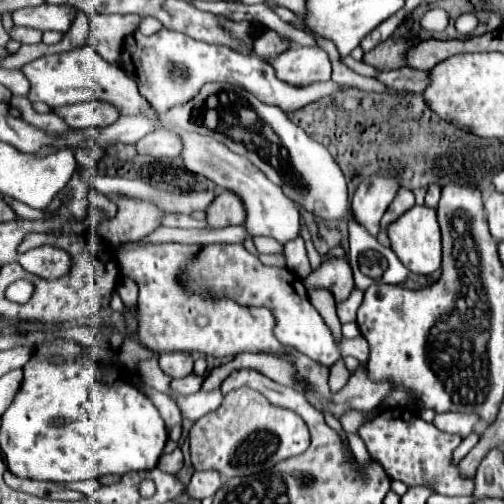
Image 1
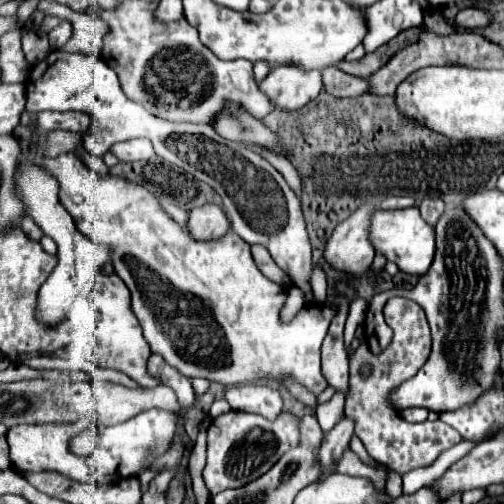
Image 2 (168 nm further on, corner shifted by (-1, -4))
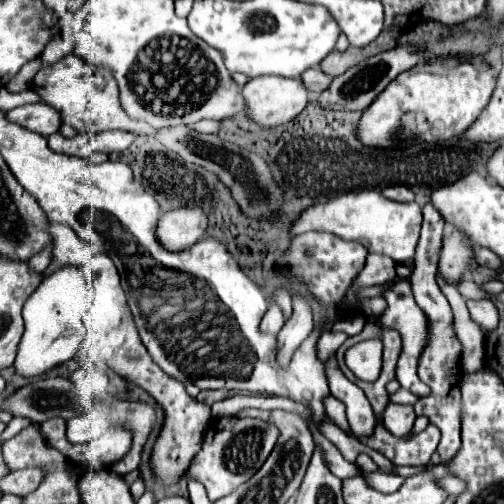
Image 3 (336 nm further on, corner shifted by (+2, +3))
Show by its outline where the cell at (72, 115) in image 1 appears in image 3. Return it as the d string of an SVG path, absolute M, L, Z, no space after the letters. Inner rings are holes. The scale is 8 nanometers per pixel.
M26 104L26 106L18 106L14 110L6 112L6 118L14 124L20 124L22 128L36 132L40 136L50 136L54 132L58 132L62 118L60 114L50 108L48 104Z

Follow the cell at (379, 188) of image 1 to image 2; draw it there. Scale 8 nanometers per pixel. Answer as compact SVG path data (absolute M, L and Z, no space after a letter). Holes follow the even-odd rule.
M363 203L343 223L339 223L327 241L325 259L339 271L361 275L373 263L375 249L369 241L373 203Z

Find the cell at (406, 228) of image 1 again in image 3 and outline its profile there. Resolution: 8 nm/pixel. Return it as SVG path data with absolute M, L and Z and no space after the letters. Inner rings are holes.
M376 190L364 192L348 192L344 196L336 196L324 204L308 206L290 226L292 234L302 232L330 232L342 240L354 240L364 244L370 254L386 254L396 262L406 262L414 256L422 224L422 208L416 202L392 202L384 198Z

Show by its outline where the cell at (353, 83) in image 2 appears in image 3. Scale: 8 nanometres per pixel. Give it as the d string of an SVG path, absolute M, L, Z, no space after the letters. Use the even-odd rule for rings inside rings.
M312 68L312 70L304 72L300 78L302 78L302 82L308 86L308 92L310 92L312 98L318 96L322 90L326 90L326 88L330 86L330 82L332 82L328 76L322 74L320 68Z

